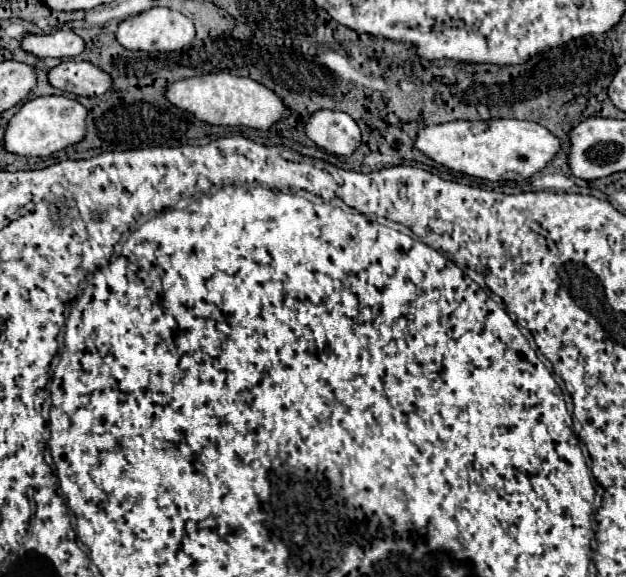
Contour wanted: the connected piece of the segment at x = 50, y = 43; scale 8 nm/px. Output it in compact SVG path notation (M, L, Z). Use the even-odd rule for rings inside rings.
M55 31L49 35L27 35L21 45L37 57L77 57L85 51L85 41L73 31Z

